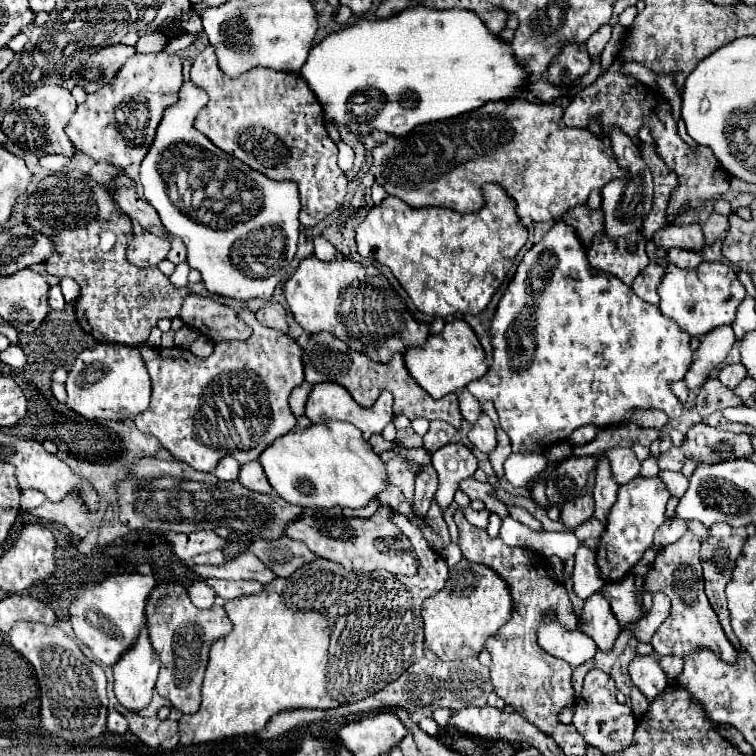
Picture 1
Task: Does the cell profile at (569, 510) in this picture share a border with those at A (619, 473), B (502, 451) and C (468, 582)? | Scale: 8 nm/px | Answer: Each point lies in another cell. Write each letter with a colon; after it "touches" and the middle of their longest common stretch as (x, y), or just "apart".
A: apart
B: apart
C: apart

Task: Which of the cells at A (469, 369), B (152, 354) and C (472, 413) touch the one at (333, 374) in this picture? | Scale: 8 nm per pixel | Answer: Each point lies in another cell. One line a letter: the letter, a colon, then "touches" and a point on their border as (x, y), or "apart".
A: touches (419, 385)
B: touches (302, 363)
C: touches (458, 406)

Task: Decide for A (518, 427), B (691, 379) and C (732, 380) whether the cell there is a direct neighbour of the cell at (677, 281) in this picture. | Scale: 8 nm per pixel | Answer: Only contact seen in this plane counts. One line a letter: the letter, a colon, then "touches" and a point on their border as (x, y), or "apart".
A: touches (673, 321)
B: touches (714, 329)
C: apart

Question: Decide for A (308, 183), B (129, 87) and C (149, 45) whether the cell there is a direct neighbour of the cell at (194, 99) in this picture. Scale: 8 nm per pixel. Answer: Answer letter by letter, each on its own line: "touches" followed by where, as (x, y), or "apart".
A: touches (240, 159)
B: touches (160, 121)
C: apart

